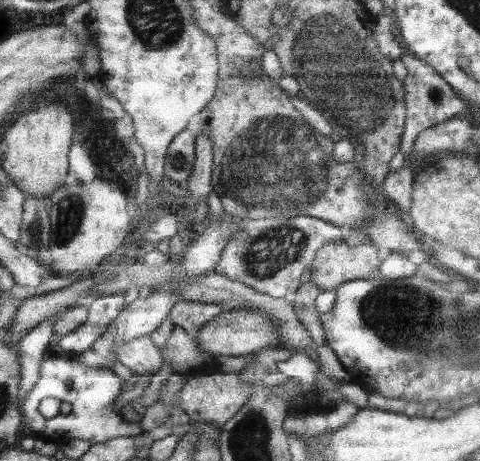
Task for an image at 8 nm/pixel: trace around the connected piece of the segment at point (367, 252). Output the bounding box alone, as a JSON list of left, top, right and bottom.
[309,241,380,292]

